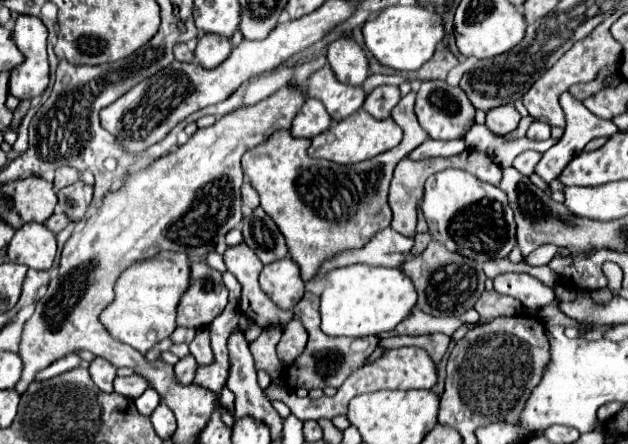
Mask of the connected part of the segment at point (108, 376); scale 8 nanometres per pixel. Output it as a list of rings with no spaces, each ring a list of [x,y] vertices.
[[[96,358],[90,368],[88,368],[94,384],[102,390],[102,392],[114,392],[112,388],[112,382],[116,378],[116,366],[112,366],[108,360],[102,360],[102,358]]]

